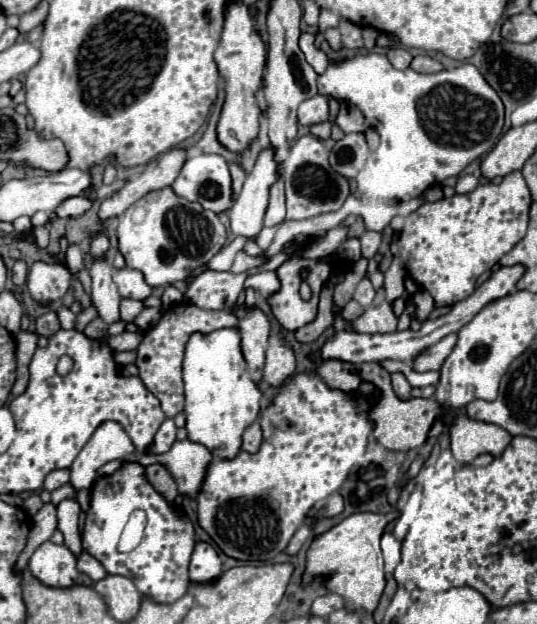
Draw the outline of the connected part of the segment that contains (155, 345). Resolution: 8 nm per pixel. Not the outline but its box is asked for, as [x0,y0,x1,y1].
[136,303,238,417]

